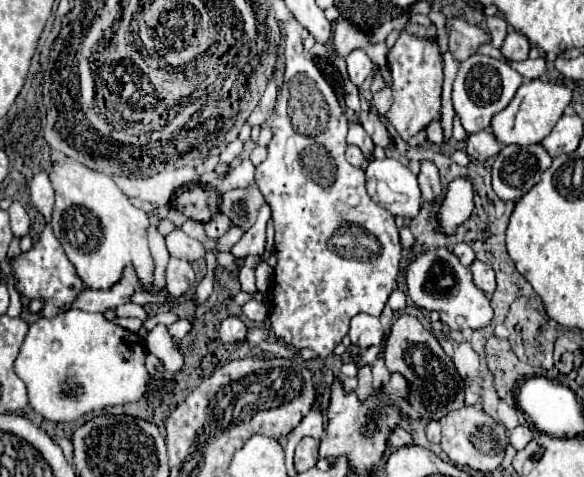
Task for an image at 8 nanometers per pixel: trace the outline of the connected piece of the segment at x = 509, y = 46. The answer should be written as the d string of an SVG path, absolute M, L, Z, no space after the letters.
M511 31L503 45L501 45L501 53L509 59L509 61L525 61L529 55L529 41L527 37L523 37L517 31Z

